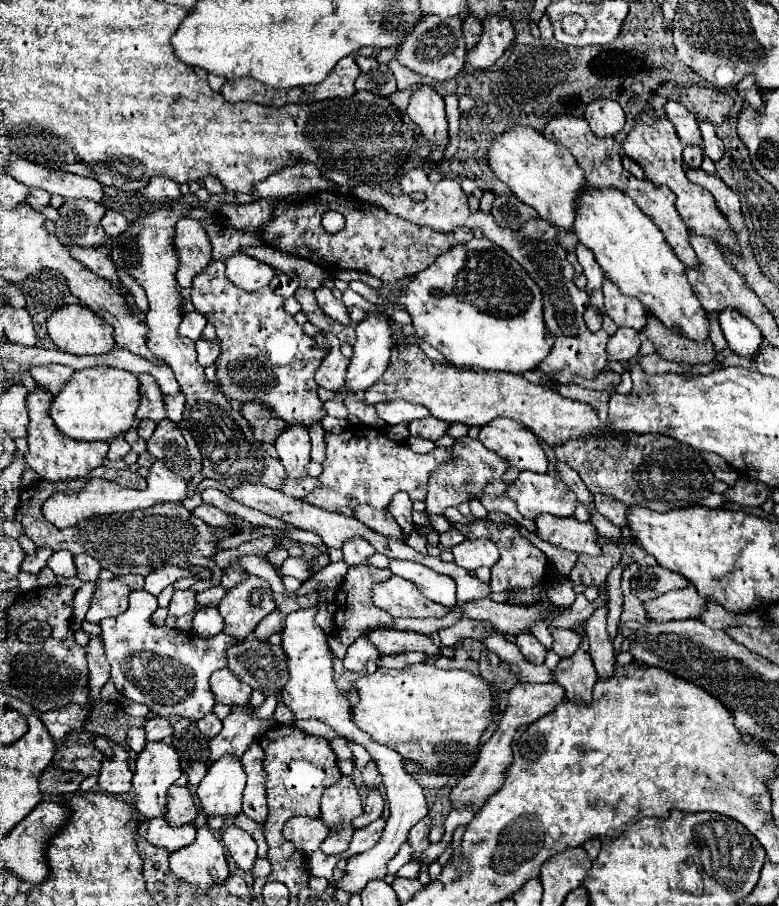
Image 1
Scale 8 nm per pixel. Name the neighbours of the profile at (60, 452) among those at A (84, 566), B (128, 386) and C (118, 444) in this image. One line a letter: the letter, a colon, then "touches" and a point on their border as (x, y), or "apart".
A: apart
B: touches (68, 435)
C: touches (107, 450)

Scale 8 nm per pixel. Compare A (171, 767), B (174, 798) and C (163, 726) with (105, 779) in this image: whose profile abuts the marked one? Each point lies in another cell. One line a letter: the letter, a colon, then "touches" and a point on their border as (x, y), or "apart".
A: touches (131, 782)
B: apart
C: apart

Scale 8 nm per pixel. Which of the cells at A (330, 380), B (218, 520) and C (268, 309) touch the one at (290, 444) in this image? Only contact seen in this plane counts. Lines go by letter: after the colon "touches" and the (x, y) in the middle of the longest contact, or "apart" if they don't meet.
A: apart
B: apart
C: touches (299, 425)

